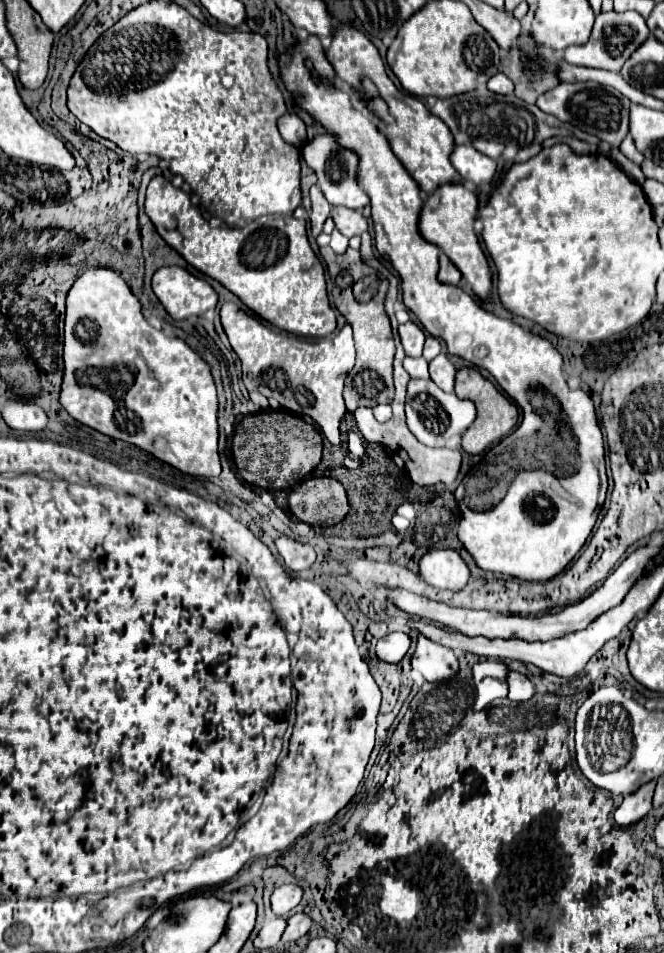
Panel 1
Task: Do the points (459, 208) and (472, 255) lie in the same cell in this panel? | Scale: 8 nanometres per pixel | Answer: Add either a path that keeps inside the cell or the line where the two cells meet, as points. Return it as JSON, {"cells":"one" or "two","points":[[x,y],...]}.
{"cells":"one","points":[[468,232]]}

